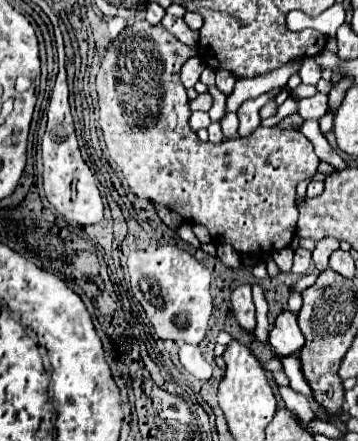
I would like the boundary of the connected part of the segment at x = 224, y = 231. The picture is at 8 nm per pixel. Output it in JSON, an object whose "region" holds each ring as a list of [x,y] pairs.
{"region":[[[147,20],[127,26],[109,44],[95,78],[99,96],[99,126],[109,156],[121,168],[133,194],[177,212],[189,224],[203,224],[215,244],[231,244],[237,252],[253,256],[283,250],[295,236],[295,224],[299,218],[295,186],[301,180],[311,178],[319,166],[313,144],[301,132],[279,126],[257,128],[245,138],[231,138],[221,144],[201,142],[189,128],[189,98],[179,80],[181,66],[193,56],[197,56],[195,46],[179,42],[163,28],[163,24],[153,26]]]}

